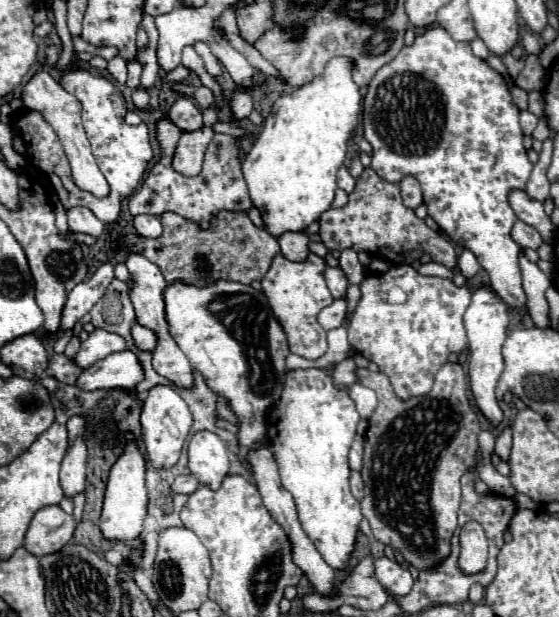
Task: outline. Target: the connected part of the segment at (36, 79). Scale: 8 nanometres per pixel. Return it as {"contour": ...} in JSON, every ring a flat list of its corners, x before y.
{"contour":[[40,71,28,81,28,85,22,91,22,101,30,111,38,111,52,125,52,129,58,133,58,137,62,141,62,147,64,147,64,153,66,153,66,157,70,161,70,167,72,167,74,183,82,191,92,193,94,197,106,197,110,193,110,187,108,187,104,175,100,173,100,169,96,165,96,159,90,151,90,143,86,139,84,127,82,127,82,121,80,121,80,113,82,113,80,101,74,95,70,95,58,81,54,81,54,77,48,71]]}

